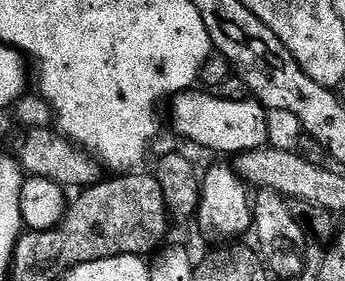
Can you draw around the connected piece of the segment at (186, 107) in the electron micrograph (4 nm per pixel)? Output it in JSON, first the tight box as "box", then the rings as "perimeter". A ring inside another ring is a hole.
{"box":[169,92,268,156],"perimeter":[[[211,92],[195,93],[176,94],[169,102],[171,122],[181,137],[188,138],[195,146],[204,146],[207,150],[216,150],[219,154],[230,156],[241,155],[247,150],[262,150],[268,145],[266,106],[254,100],[224,100]]]}

